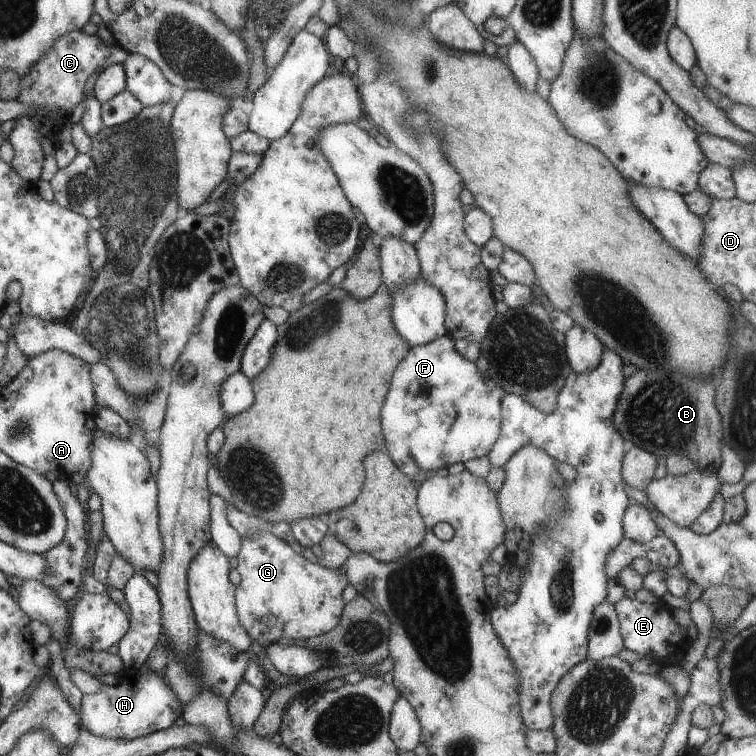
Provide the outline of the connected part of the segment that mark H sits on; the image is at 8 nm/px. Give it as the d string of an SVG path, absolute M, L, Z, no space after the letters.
M133 668L121 670L115 685L103 684L95 694L83 695L78 720L91 735L129 741L170 728L182 714L182 708L163 676L149 668Z

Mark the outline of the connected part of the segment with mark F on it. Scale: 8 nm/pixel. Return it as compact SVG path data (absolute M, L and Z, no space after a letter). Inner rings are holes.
M445 334L425 345L409 347L408 354L397 364L389 382L389 392L381 408L381 428L385 448L393 465L410 478L419 472L428 473L447 464L487 455L497 439L500 428L500 398L505 392L489 378L481 375L474 362L465 360L454 348L454 341Z

